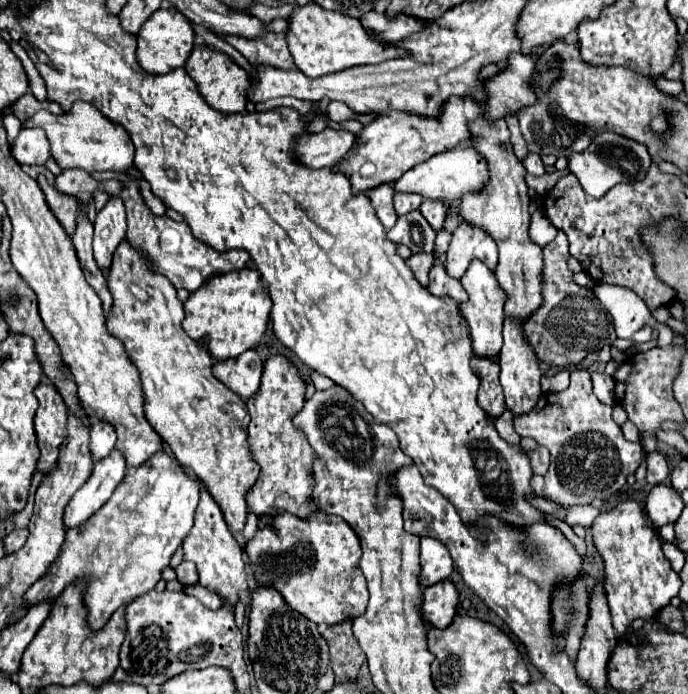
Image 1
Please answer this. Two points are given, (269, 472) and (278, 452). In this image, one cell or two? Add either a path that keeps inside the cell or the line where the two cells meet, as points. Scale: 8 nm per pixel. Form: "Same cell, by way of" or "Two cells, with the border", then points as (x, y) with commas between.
Same cell, by way of (276, 467)

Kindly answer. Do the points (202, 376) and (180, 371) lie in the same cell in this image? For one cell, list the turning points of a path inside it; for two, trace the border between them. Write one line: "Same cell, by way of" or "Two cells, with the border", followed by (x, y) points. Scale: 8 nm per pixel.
Same cell, by way of (191, 376)

